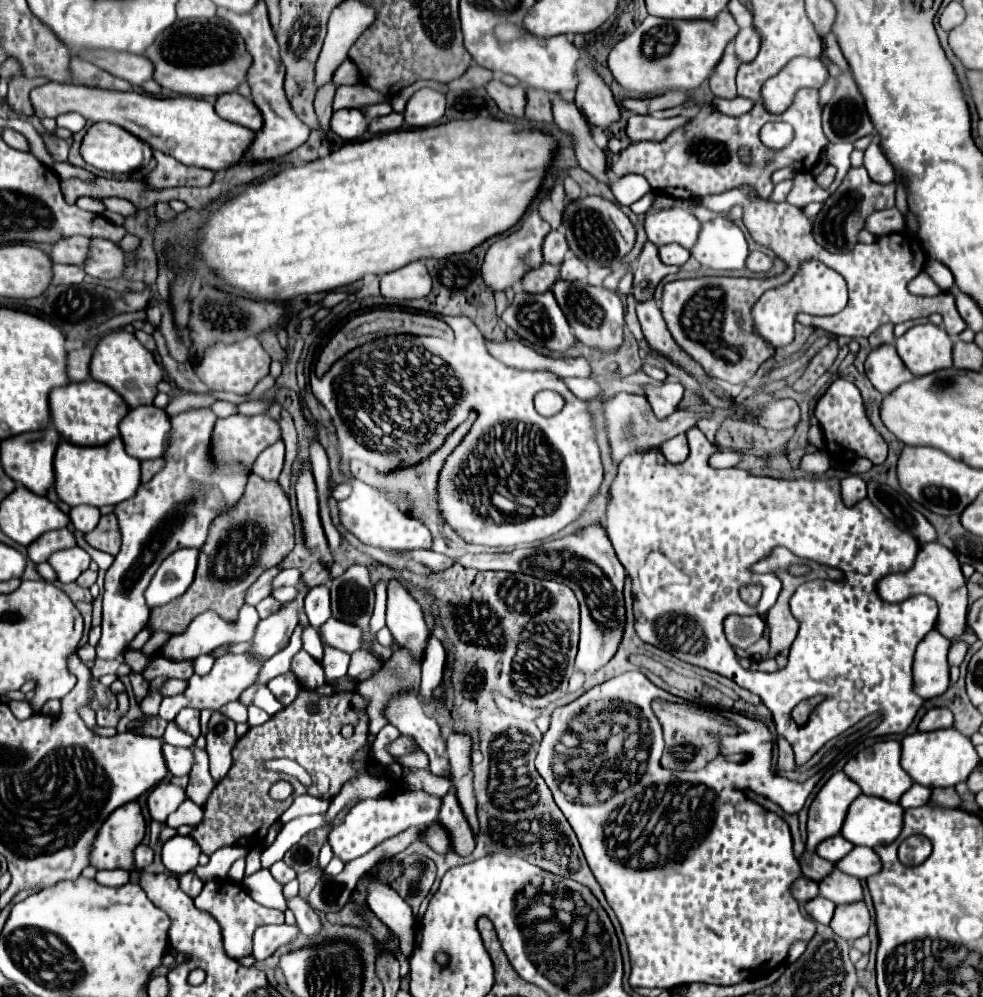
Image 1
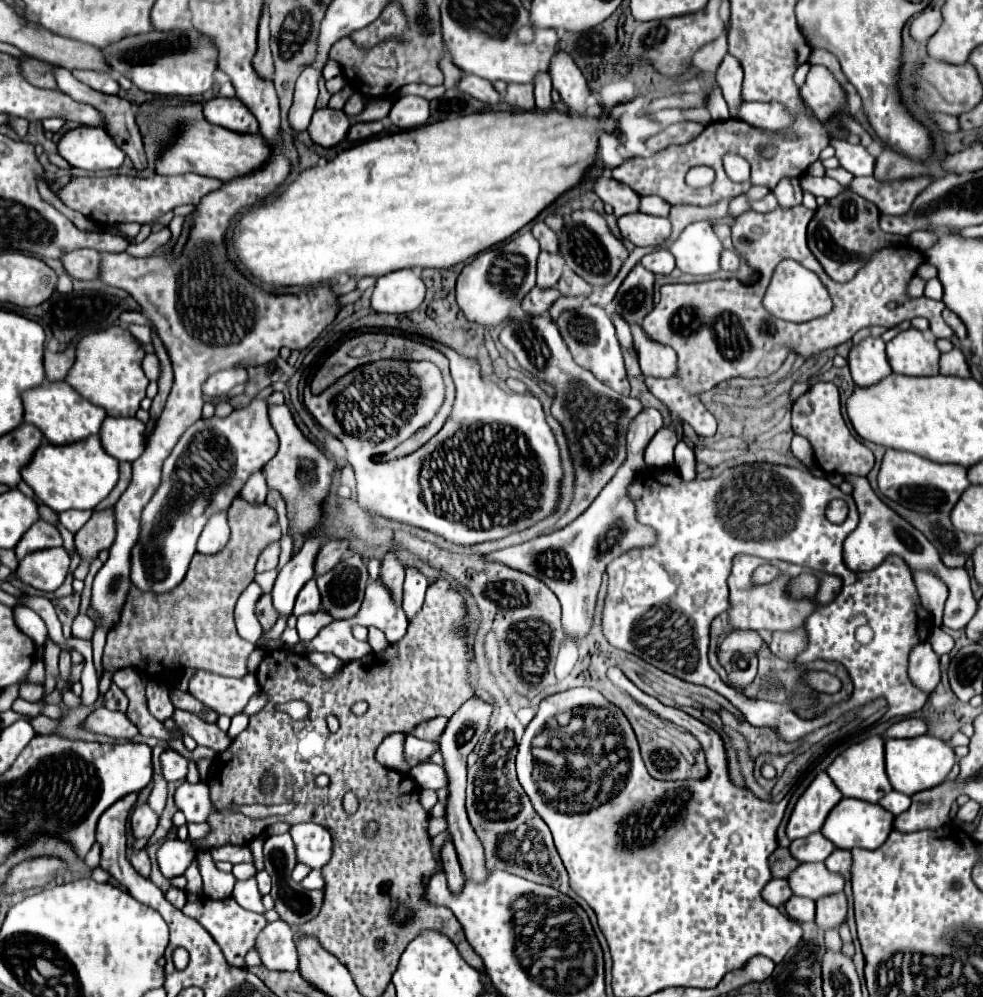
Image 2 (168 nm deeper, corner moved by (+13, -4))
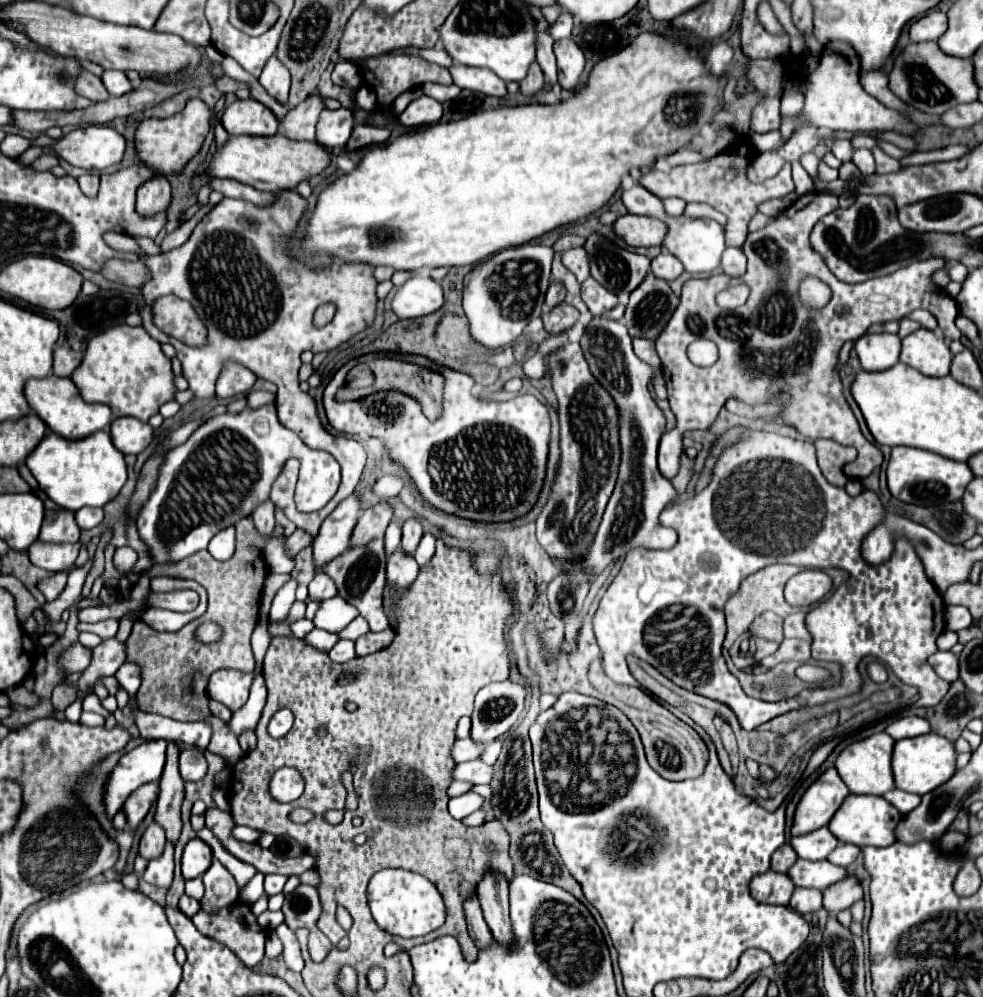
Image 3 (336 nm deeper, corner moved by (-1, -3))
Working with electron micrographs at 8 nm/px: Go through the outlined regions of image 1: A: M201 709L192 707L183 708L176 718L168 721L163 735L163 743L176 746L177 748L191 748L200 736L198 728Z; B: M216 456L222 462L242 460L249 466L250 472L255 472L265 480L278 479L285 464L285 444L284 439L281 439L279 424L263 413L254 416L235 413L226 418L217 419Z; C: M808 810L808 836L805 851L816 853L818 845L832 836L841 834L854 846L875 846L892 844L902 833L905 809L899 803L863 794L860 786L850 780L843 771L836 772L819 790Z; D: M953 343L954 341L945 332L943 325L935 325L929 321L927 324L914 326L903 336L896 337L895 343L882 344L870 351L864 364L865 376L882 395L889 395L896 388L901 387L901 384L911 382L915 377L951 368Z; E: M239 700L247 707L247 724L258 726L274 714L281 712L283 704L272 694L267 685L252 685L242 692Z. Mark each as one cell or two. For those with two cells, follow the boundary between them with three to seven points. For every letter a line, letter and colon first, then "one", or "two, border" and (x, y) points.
A: two, border (174, 720), (180, 728), (195, 739)
B: two, border (280, 439), (267, 446), (255, 458), (250, 468)
C: two, border (862, 794), (847, 808), (840, 829), (841, 833)
D: two, border (893, 344), (903, 364), (915, 376)
E: two, border (247, 707), (251, 704), (257, 705), (271, 716)

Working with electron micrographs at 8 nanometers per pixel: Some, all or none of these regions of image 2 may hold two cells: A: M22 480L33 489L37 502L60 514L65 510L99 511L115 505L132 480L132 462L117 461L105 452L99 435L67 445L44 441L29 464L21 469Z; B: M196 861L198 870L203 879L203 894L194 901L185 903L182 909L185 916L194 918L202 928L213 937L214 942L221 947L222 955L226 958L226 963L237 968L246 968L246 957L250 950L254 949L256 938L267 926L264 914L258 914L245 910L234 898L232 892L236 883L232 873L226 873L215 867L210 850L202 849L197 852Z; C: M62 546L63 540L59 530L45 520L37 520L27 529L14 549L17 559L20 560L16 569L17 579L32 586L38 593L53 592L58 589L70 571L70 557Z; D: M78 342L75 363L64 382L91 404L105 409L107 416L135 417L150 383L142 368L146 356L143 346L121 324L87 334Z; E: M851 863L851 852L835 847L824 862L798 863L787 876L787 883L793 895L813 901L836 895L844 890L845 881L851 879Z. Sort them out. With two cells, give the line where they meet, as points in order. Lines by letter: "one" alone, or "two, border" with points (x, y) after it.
A: two, border (119, 463), (117, 481), (104, 500), (93, 510)
B: two, border (202, 895), (212, 899), (223, 899), (226, 896), (231, 897)
C: two, border (61, 547), (53, 546), (31, 551), (20, 561)
D: one
E: two, border (824, 862), (824, 865), (831, 871), (841, 874), (846, 879)

